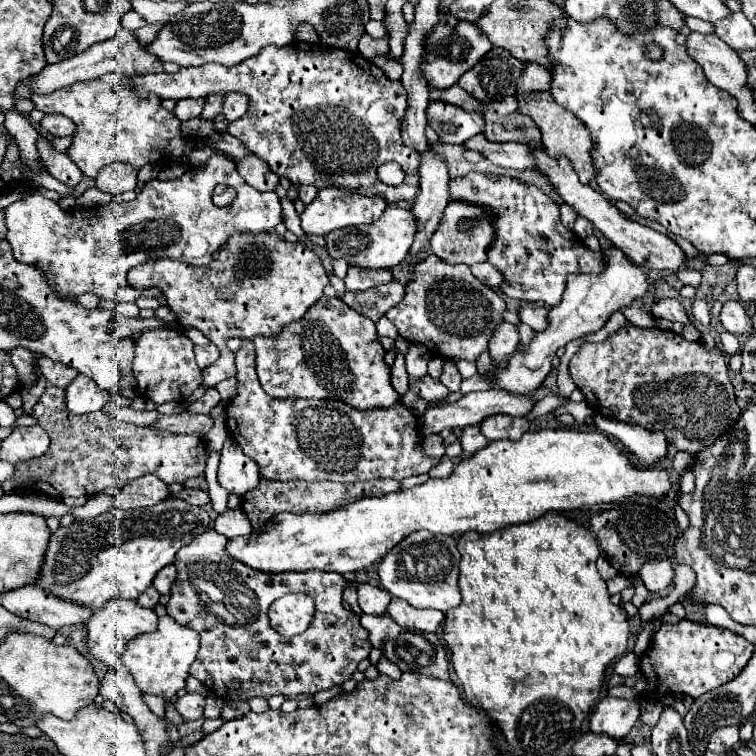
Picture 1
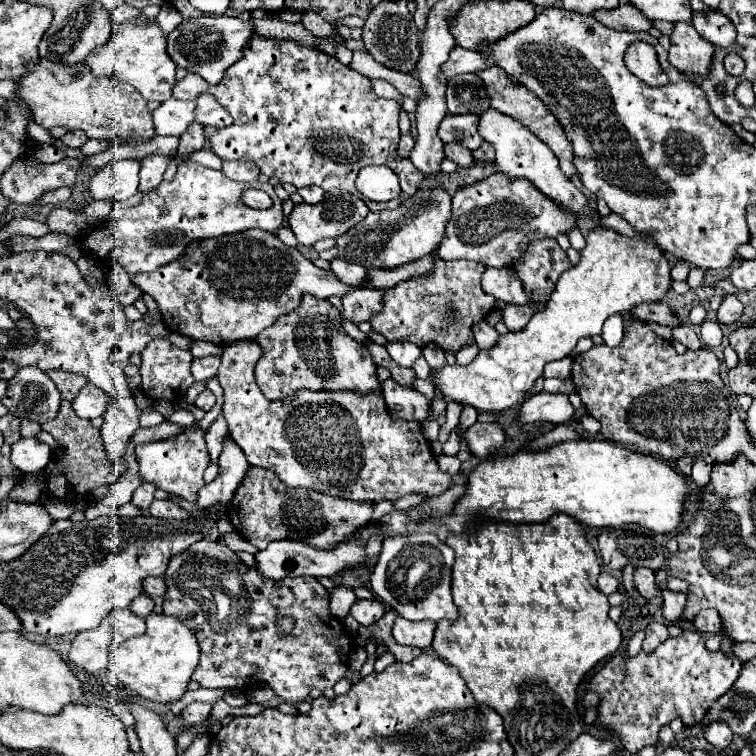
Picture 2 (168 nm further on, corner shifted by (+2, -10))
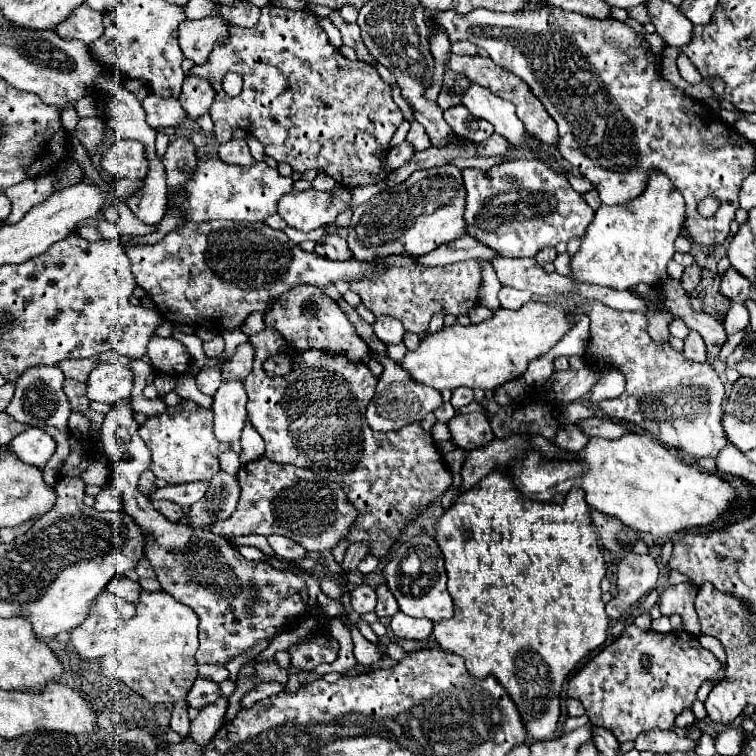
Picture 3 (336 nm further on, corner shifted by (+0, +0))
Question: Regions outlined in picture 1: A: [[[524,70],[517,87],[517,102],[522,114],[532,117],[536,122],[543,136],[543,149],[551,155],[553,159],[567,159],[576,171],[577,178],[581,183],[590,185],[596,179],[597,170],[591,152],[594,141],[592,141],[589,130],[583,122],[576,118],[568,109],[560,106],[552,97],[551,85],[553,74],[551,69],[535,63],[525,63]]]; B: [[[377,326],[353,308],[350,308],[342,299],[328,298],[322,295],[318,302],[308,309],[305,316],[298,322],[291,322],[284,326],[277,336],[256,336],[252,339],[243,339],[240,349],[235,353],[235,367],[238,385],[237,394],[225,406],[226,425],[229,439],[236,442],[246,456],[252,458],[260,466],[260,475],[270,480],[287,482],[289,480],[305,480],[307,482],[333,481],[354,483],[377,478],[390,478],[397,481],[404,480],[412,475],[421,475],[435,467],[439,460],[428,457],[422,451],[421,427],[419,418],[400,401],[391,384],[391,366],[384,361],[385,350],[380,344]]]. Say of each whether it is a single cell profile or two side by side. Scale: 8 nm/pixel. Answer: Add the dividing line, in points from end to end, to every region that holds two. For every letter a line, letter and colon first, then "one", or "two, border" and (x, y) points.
A: one
B: two, border (252, 339), (258, 381), (272, 397), (336, 399), (360, 410), (388, 407), (399, 401)

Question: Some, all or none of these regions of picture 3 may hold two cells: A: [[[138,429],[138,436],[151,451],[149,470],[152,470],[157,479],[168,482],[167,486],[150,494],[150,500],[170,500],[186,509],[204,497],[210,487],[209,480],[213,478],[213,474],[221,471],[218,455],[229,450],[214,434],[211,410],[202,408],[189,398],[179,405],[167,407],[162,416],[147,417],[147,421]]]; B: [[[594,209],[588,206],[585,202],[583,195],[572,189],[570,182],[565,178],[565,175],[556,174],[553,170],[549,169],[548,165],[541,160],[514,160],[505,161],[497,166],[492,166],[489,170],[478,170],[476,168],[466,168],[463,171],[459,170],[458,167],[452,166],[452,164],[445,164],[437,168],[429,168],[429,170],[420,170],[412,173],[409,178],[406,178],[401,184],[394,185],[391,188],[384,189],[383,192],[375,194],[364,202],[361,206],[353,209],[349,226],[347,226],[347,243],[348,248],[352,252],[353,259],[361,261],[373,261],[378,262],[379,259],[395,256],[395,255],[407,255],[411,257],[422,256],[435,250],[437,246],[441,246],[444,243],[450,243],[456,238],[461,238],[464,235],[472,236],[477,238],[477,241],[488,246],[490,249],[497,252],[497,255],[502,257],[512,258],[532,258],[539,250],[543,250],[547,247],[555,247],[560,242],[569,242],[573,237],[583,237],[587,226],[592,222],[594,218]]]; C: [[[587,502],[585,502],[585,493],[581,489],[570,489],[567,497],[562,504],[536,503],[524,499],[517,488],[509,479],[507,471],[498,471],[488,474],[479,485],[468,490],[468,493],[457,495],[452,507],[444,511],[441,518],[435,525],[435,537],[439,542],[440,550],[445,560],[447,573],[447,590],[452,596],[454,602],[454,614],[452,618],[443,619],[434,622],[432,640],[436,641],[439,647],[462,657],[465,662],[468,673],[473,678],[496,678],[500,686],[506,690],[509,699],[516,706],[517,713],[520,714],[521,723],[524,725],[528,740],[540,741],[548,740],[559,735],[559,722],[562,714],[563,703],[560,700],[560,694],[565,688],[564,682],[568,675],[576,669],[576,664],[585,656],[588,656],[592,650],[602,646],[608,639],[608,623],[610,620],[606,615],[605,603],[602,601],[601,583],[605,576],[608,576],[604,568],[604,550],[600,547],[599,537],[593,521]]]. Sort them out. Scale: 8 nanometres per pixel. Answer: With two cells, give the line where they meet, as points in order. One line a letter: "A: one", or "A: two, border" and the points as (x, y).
A: two, border (208, 481), (197, 480), (168, 485)
B: two, border (462, 171), (461, 176), (464, 188), (462, 219), (467, 234)
C: one

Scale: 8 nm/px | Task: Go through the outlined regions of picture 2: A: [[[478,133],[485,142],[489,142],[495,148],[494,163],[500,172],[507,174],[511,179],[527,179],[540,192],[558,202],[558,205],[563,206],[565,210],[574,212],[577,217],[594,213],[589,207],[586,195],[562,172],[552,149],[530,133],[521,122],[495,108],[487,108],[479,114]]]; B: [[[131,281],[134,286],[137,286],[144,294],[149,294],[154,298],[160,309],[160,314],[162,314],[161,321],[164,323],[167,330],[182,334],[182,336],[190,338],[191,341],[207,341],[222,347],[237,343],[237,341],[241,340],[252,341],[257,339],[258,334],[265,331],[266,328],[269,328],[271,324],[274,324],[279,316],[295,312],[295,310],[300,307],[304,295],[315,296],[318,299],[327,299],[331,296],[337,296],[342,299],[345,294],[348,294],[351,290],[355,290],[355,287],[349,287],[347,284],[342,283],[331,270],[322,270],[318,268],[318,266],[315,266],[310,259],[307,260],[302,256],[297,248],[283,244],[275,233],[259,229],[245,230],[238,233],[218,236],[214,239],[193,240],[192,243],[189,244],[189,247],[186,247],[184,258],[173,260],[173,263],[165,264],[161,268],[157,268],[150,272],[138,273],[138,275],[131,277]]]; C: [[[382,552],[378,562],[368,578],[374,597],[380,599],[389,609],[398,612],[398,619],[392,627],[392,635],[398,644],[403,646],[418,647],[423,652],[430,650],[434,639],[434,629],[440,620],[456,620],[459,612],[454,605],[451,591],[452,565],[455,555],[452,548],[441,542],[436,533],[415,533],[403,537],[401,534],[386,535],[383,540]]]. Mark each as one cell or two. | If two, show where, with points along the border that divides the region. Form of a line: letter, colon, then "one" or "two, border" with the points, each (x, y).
A: one
B: one
C: two, border (399, 615), (407, 619), (432, 619), (436, 622)

